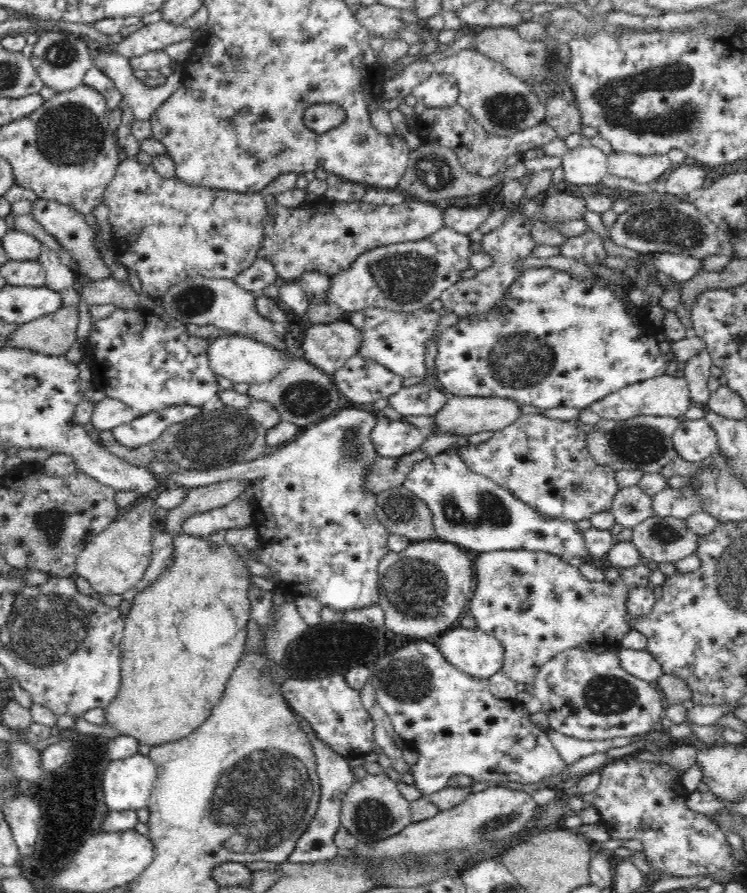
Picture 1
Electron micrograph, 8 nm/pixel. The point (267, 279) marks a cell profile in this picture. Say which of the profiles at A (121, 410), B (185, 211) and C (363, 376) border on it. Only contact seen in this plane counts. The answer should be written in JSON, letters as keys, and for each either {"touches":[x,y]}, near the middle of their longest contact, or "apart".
{"A":"apart","B":{"touches":[245,269]},"C":"apart"}

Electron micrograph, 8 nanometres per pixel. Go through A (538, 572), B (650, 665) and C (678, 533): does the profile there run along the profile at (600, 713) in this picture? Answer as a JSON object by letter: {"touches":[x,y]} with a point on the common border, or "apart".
{"A":{"touches":[551,659]},"B":{"touches":[627,670]},"C":"apart"}

